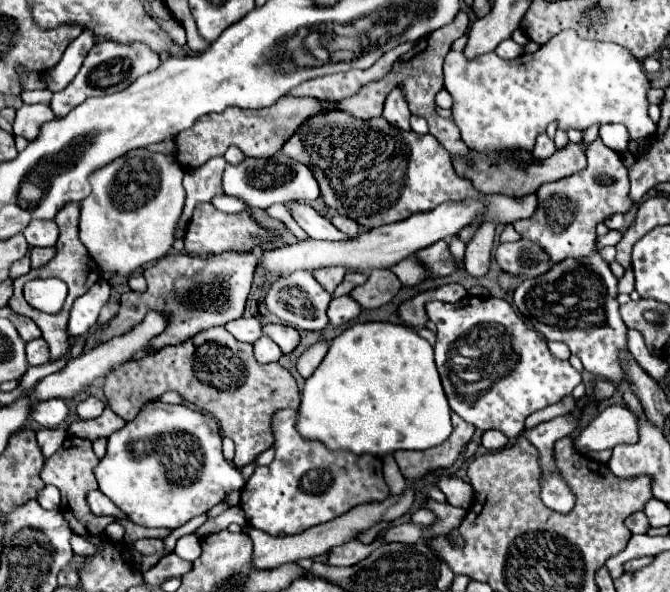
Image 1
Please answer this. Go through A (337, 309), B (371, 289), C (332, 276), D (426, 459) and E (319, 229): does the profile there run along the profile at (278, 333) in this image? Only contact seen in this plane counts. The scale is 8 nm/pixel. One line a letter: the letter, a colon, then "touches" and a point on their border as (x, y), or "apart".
A: apart
B: apart
C: apart
D: apart
E: apart

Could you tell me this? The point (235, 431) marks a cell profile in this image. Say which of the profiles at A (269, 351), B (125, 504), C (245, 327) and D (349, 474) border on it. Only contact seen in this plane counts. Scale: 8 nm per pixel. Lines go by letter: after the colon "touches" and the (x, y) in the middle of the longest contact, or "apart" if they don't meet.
A: touches (256, 358)
B: touches (208, 413)
C: touches (236, 337)
D: touches (271, 421)

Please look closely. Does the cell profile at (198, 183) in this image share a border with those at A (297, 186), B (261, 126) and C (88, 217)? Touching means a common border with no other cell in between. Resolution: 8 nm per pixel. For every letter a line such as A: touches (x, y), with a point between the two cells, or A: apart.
A: touches (221, 180)
B: touches (204, 162)
C: touches (184, 203)

